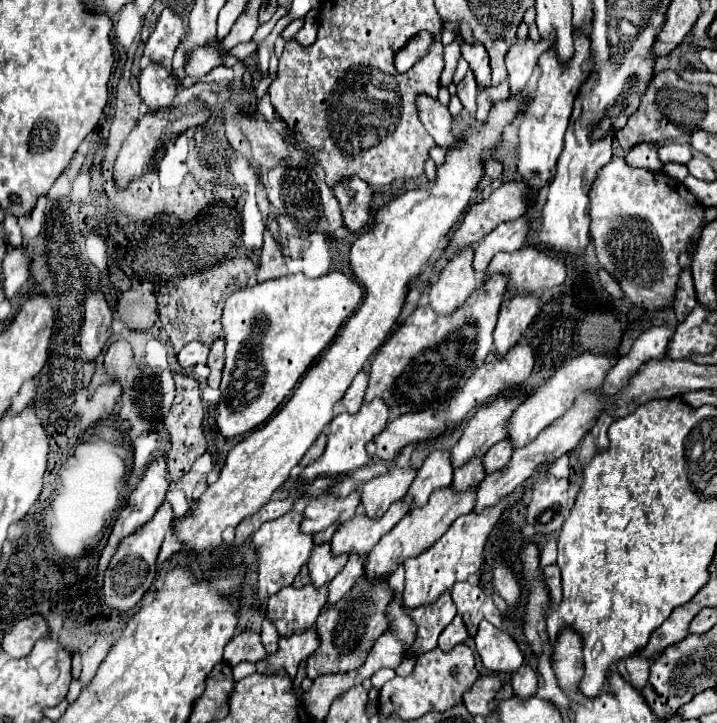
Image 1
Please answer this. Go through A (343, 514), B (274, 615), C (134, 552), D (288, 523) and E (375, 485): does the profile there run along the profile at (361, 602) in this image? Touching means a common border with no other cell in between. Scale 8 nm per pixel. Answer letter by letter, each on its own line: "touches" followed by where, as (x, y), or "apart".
A: apart
B: touches (317, 615)
C: apart
D: apart
E: apart

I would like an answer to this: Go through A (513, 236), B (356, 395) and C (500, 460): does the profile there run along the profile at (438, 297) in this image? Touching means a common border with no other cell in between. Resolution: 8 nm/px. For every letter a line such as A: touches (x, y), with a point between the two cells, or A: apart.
A: touches (472, 261)
B: apart
C: apart

